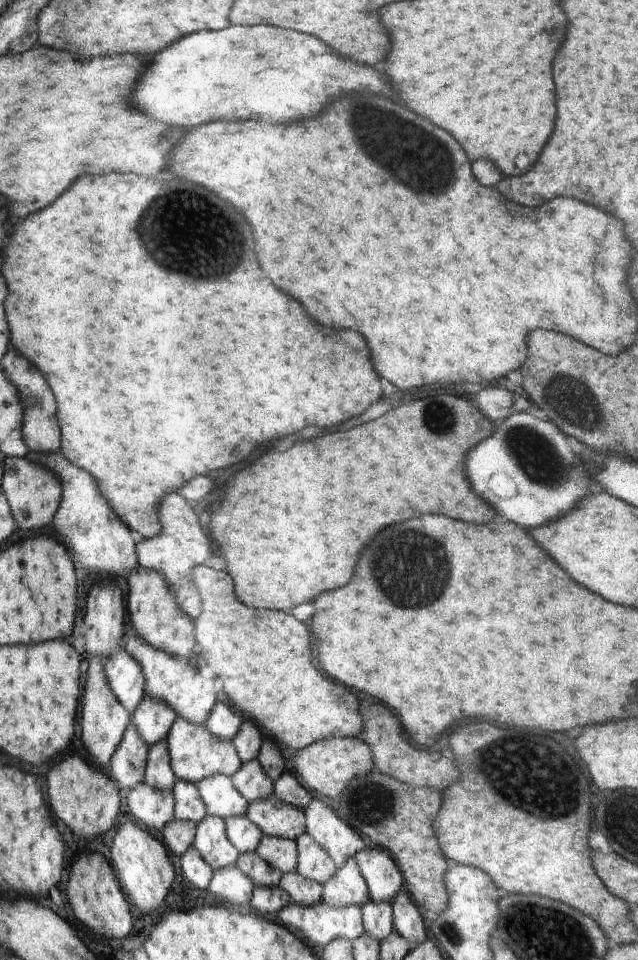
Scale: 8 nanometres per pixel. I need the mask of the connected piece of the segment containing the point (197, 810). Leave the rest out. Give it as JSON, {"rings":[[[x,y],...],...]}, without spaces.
{"rings":[[[177,779],[172,791],[175,796],[176,819],[198,824],[207,815],[205,804],[194,783]]]}

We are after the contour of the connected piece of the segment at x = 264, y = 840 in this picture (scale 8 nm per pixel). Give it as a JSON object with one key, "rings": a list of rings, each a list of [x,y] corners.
{"rings":[[[263,835],[255,850],[268,864],[283,873],[297,870],[297,842],[292,839]]]}

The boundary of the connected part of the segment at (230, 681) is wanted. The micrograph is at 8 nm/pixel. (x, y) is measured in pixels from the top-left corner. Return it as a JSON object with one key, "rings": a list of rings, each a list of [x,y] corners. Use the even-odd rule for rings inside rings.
{"rings":[[[206,565],[192,569],[202,597],[203,611],[195,623],[197,651],[224,680],[226,694],[236,710],[250,714],[263,733],[294,752],[316,740],[334,736],[360,736],[364,718],[358,698],[322,676],[312,664],[312,642],[306,624],[278,610],[254,610],[238,602],[228,572]]]}

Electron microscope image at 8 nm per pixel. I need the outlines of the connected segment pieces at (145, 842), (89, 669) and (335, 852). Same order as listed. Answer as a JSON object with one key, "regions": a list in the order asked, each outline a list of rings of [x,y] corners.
{"regions":[[[[128,821],[123,824],[115,833],[111,841],[111,861],[116,866],[116,872],[119,874],[119,881],[123,883],[124,890],[128,890],[128,896],[132,898],[132,902],[142,910],[142,912],[150,912],[154,908],[158,908],[172,882],[174,882],[174,865],[170,862],[164,846],[152,838],[146,828],[140,828],[140,824],[134,821]]],[[[98,657],[89,659],[86,667],[87,690],[84,693],[82,714],[82,742],[93,760],[108,768],[111,758],[122,740],[126,727],[132,722],[132,714],[116,698],[107,679],[106,667]]],[[[312,799],[305,808],[306,833],[308,833],[322,850],[325,850],[335,862],[337,868],[349,857],[367,846],[366,839],[357,833],[346,821],[330,810],[318,799]]]]}

